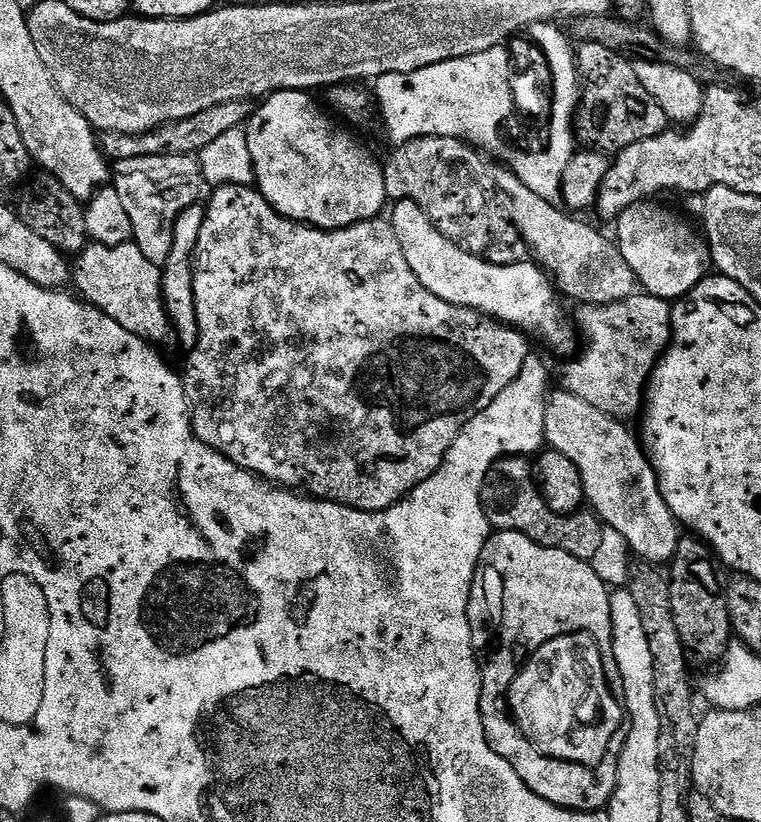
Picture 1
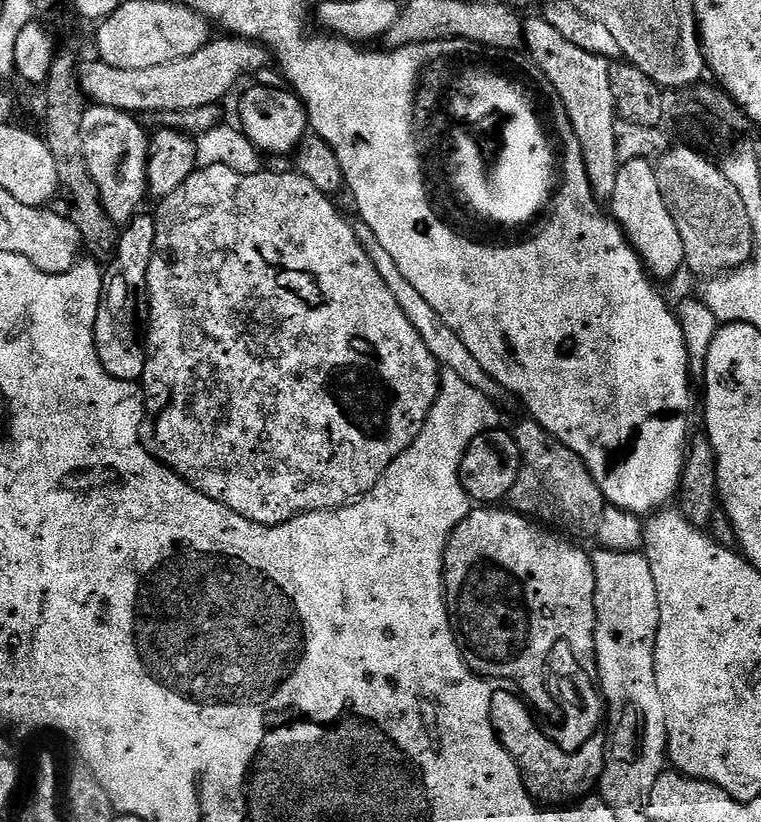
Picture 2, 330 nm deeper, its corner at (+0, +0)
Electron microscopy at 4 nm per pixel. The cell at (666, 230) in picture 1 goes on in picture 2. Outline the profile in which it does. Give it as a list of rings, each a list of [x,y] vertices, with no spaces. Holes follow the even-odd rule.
[[[635,160],[619,165],[610,212],[628,237],[628,243],[644,261],[644,267],[657,281],[668,280],[679,268],[685,267],[682,236],[678,234],[678,226],[674,226],[674,218],[670,218],[670,210],[666,210],[666,202],[662,202],[653,161]]]

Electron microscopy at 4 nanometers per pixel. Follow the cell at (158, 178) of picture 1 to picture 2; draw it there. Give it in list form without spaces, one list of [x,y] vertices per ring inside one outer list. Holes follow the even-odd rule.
[[[93,103],[85,107],[82,118],[82,154],[86,158],[86,170],[98,186],[98,194],[106,214],[116,225],[123,226],[141,211],[140,203],[148,191],[148,146],[149,133],[130,112],[112,109]]]

